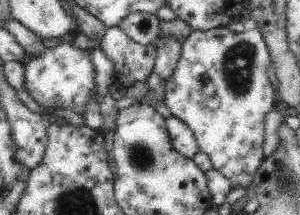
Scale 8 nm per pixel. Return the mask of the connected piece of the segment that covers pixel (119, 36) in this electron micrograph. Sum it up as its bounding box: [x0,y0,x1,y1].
[99,26,157,83]

